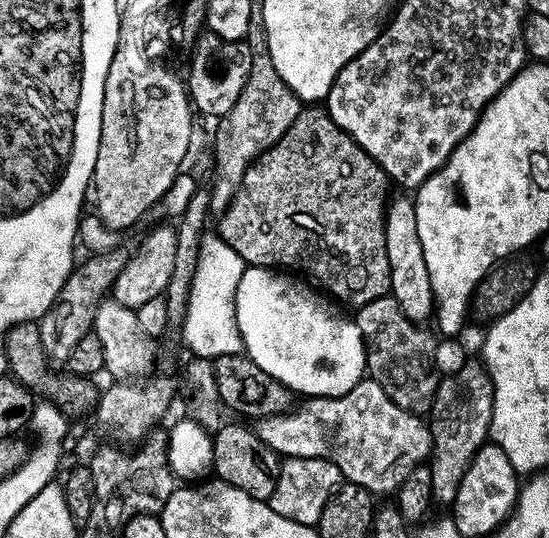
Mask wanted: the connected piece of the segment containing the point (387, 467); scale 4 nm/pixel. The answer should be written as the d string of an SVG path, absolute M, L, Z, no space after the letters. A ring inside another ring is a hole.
M361 380L355 384L353 391L340 397L308 397L302 403L304 405L296 404L290 411L281 415L261 417L254 422L255 434L273 452L278 453L280 458L325 459L338 467L350 484L365 487L373 495L394 494L401 487L401 483L405 483L411 470L430 458L431 430L428 422L418 413L410 413L397 407L397 403L393 403L393 399L389 399L389 395L385 395L385 391L381 391L375 381Z

